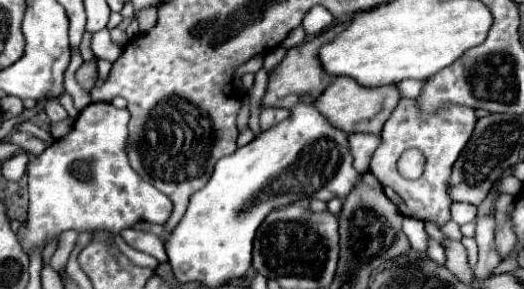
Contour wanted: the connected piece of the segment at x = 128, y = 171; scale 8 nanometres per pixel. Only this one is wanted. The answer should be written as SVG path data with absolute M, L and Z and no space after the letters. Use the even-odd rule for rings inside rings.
M90 103L82 109L74 129L48 147L28 165L30 211L22 239L24 253L44 249L48 239L68 229L94 231L108 229L120 233L136 223L164 225L172 213L172 201L152 183L146 183L128 163L128 109L116 109L112 103Z

